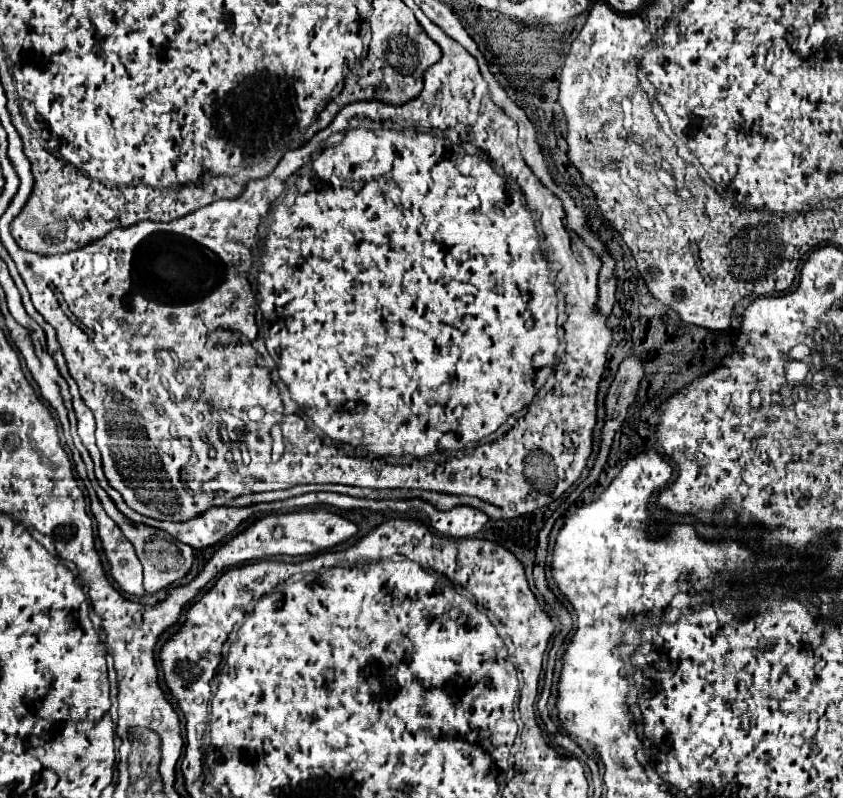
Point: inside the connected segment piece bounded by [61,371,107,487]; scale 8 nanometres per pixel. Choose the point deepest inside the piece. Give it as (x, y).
(86, 422)

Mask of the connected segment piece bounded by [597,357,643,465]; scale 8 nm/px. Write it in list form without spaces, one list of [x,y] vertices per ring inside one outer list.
[[[627,357],[621,365],[619,371],[611,383],[611,389],[605,397],[605,425],[603,425],[603,443],[601,443],[601,451],[599,457],[601,465],[605,461],[605,457],[609,455],[611,443],[615,433],[621,429],[629,407],[633,405],[639,385],[643,379],[643,361],[639,357]]]

